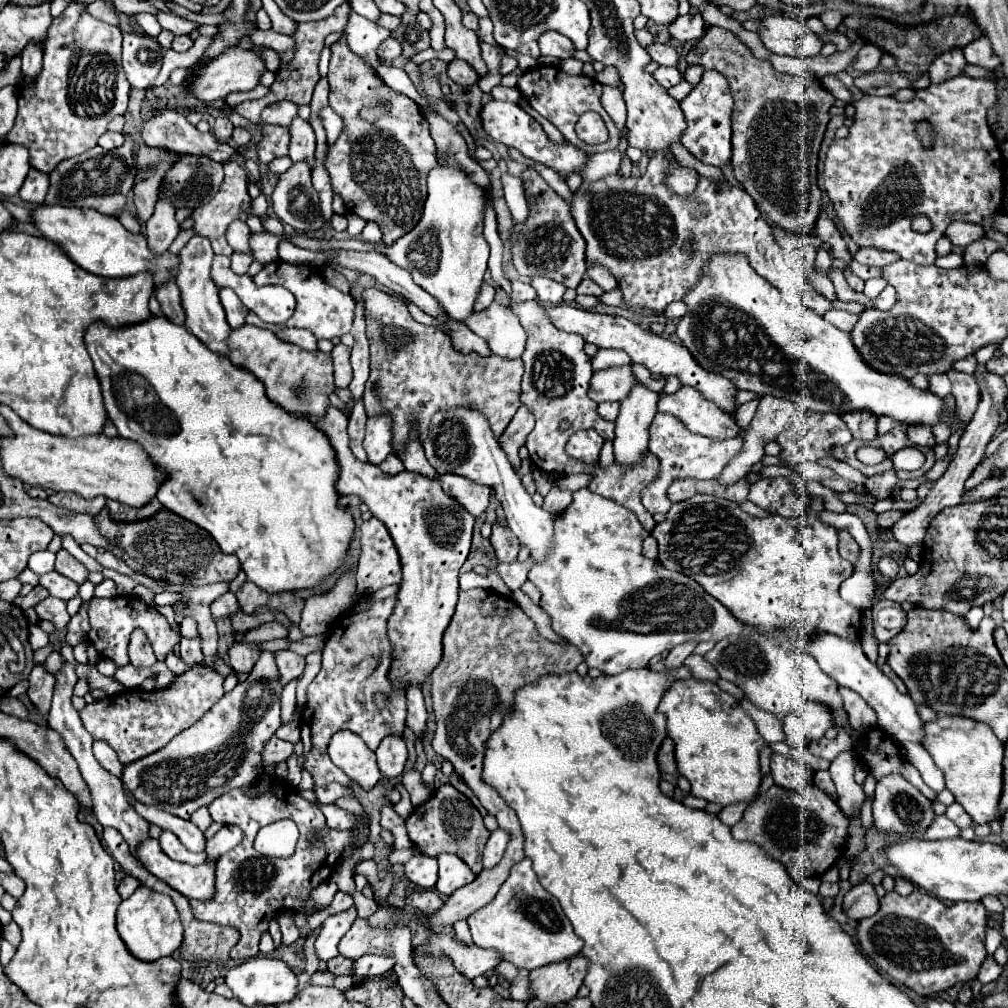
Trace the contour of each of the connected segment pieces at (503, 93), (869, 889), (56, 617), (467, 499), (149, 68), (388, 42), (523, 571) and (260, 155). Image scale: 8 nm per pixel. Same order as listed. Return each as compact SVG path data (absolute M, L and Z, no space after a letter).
M497 85L493 91L491 91L491 97L495 97L495 99L503 99L503 101L519 101L519 91L517 91L517 87L513 87L513 89L509 89L509 87L501 87L501 85Z
M869 883L855 885L843 897L843 909L845 909L845 915L853 921L861 921L865 917L875 915L879 909L879 897L875 893L875 887Z
M47 597L45 601L41 601L35 611L39 613L41 619L47 619L51 621L59 631L61 629L67 629L67 623L71 619L71 615L67 613L67 603L57 599L57 597Z
M441 475L439 479L445 487L445 493L453 495L471 515L479 517L485 513L491 497L489 491L477 487L477 483L469 483L469 479L461 479L459 475Z
M125 31L121 63L129 85L135 89L147 89L161 69L161 47L157 39L135 31Z
M393 37L385 39L385 41L381 43L381 47L377 49L377 55L379 55L381 59L385 59L385 61L397 59L397 57L401 55L401 45L399 45L399 41L393 39Z
M529 557L527 561L513 561L513 563L499 563L497 565L497 573L501 575L501 579L505 581L505 585L509 589L519 589L525 581L527 581L527 573L533 567L533 559Z
M269 127L267 135L263 135L257 143L257 159L267 165L275 157L287 155L287 147L289 147L289 131L285 127Z

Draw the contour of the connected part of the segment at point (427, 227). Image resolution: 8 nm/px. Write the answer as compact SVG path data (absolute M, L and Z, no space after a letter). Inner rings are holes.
M437 161L427 173L427 201L419 223L393 245L373 245L361 239L339 239L339 249L375 251L391 259L395 265L409 269L413 281L433 293L445 307L449 317L465 321L473 313L483 275L487 271L489 245L483 237L485 219L485 189L473 183L461 167Z

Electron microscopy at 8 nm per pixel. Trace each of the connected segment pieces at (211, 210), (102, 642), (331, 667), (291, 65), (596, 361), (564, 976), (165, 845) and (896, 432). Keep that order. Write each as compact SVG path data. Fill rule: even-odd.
M227 161L223 163L223 169L225 169L225 181L221 185L221 189L217 191L217 195L213 197L211 203L199 207L199 209L193 209L191 213L191 219L193 219L193 231L195 235L201 235L201 237L207 237L213 245L213 251L217 255L225 255L225 257L231 257L233 249L229 247L227 239L225 239L225 229L229 227L231 221L235 221L239 217L241 211L249 211L251 207L251 197L247 193L247 171L237 165L235 161Z
M119 595L119 597L113 597L113 599L93 597L87 613L89 613L89 623L91 623L89 641L95 645L99 655L111 659L115 663L115 667L125 667L129 663L127 645L129 645L133 629L143 629L143 633L147 635L147 639L149 639L149 643L155 651L155 657L161 659L161 661L179 641L179 633L173 631L169 621L159 611L139 603L139 597L133 597L133 595L125 595L125 597Z
M395 599L391 601L375 601L369 611L355 613L353 617L339 617L331 627L331 637L323 649L323 665L319 675L313 679L307 691L307 707L301 715L301 741L305 747L305 769L313 775L315 783L338 782L348 785L352 782L339 768L335 767L327 755L329 739L341 731L349 729L351 733L363 737L363 741L375 751L379 743L387 735L403 735L405 729L405 693L387 677L391 667L391 643L387 637L387 619L395 607ZM367 655L377 655L377 669L363 681L353 681L351 669L359 665ZM383 693L389 695L389 705L379 709L373 703L373 695Z
M341 3L335 9L335 13L331 17L327 17L327 19L321 19L321 21L315 21L315 23L297 23L297 29L293 33L293 39L295 39L295 57L289 63L281 63L281 67L275 73L277 77L275 77L275 83L269 89L269 95L265 95L263 99L243 101L241 105L235 107L235 111L239 115L243 115L243 117L261 117L261 111L267 105L271 105L275 101L283 101L283 99L293 99L293 103L297 103L297 105L309 105L313 89L315 89L317 81L321 79L319 71L317 71L317 63L319 63L319 53L325 47L323 41L325 41L325 37L329 33L343 31L347 17L349 17L349 3Z
M599 349L597 355L591 359L591 363L593 363L593 371L601 371L613 365L625 365L625 363L629 365L631 359L627 353L617 351L617 349Z
M583 955L567 959L565 963L553 963L549 967L533 969L529 973L531 997L549 1005L567 1003L577 995L579 987L583 985L585 971L587 959Z
M163 831L161 839L159 839L159 847L161 847L161 851L167 857L171 857L175 861L181 861L181 863L189 863L189 865L201 865L205 861L205 857L207 857L205 851L203 853L191 853L191 851L187 851L181 845L181 841L171 831Z
M901 425L895 427L891 433L887 433L887 435L883 435L883 437L875 437L875 439L871 441L871 447L879 447L879 449L883 449L887 455L893 455L895 451L899 451L899 449L903 449L903 447L919 447L919 445L915 445L915 443L911 443L911 441L907 439L907 427Z

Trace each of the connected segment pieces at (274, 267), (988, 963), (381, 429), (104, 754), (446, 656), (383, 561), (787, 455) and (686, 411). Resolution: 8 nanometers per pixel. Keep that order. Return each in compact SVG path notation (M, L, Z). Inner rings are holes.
M275 261L265 265L255 277L253 281L257 285L281 285L285 289L289 289L295 295L297 307L293 313L293 319L283 323L283 329L287 327L301 327L301 329L309 329L317 339L335 339L341 337L345 333L351 331L353 325L353 311L355 311L355 301L351 295L341 293L339 289L335 289L333 285L329 285L321 275L317 275L317 271L313 271L307 265L291 265L291 263L283 263L283 261Z
M987 955L987 959L985 959L983 965L981 965L981 971L979 971L979 975L977 975L977 981L979 981L979 983L991 983L991 981L995 981L1001 973L1003 973L1003 967L997 965L997 961L993 959L993 955Z
M377 415L377 417L369 417L367 419L367 427L365 427L365 449L367 449L367 457L373 465L379 465L389 453L393 453L391 447L391 439L393 439L393 419L389 419L391 415Z
M95 741L93 743L93 753L95 753L95 759L115 777L121 779L123 773L123 765L119 763L117 759L117 753L105 743L105 741Z
M469 589L459 593L457 611L443 637L443 661L431 675L433 709L437 717L433 749L443 759L449 759L455 771L465 777L487 813L497 819L503 831L509 833L509 843L501 863L493 869L481 871L473 883L457 889L435 915L427 917L429 925L453 925L491 903L499 887L509 877L511 867L525 859L523 833L517 815L505 805L493 787L481 783L485 741L493 729L501 725L505 713L511 711L511 701L517 689L527 683L535 683L539 675L545 673L571 673L581 661L583 655L577 647L569 643L553 643L541 637L533 627L533 621L511 599L487 589Z
M375 517L361 525L357 591L373 593L401 581L401 561L387 527Z
M805 411L801 419L791 423L789 429L785 429L779 437L777 443L783 447L783 453L779 455L783 461L789 465L797 465L803 461L819 461L831 455L831 447L835 445L847 445L851 441L851 431L845 427L839 415L835 413L815 413L815 411Z
M681 387L673 395L661 395L659 411L675 415L689 431L709 439L721 441L741 435L741 429L727 413L721 413L715 403L701 399L691 387Z

